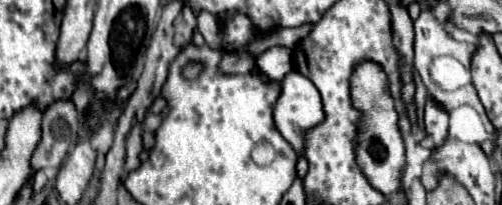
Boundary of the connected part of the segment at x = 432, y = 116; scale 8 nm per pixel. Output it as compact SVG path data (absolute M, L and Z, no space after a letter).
M427 100L425 104L425 136L421 138L419 146L427 150L437 150L445 142L447 136L447 124L449 124L449 114L441 110L433 100Z

